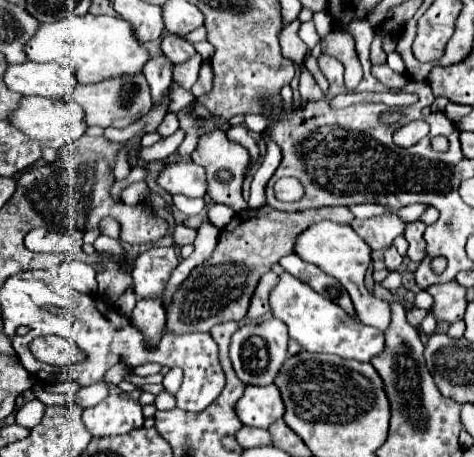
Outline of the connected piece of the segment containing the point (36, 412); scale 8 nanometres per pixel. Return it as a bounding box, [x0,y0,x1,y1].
[17,400,45,430]

